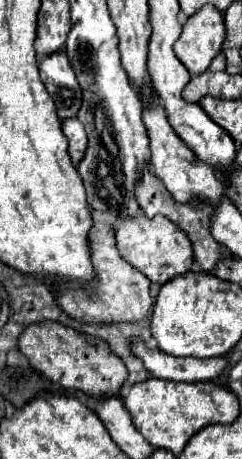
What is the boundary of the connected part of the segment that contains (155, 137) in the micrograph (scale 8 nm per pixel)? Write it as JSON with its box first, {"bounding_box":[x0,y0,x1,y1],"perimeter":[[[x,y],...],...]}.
{"bounding_box":[143,101,223,203],"perimeter":[[[157,101],[157,107],[143,107],[143,123],[147,127],[151,149],[151,171],[163,181],[167,191],[181,203],[189,201],[191,197],[201,197],[209,203],[215,203],[223,195],[223,183],[217,179],[217,173],[211,167],[207,167],[205,163],[197,163],[193,151],[189,151],[189,147],[185,147],[185,143],[177,139],[177,133],[169,125],[161,101]]]}

